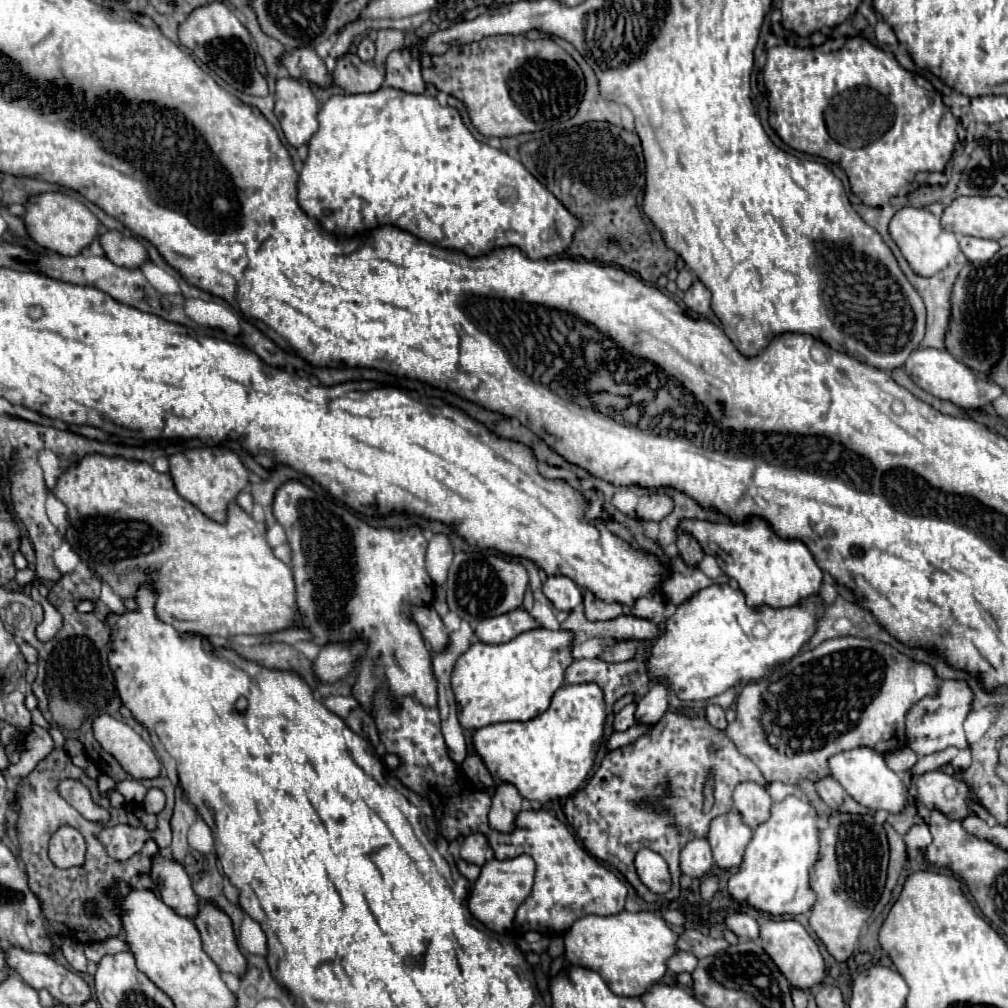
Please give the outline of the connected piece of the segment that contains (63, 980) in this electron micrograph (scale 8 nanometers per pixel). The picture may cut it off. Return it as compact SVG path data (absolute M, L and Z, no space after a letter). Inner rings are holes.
M6 947L6 965L16 971L34 989L48 989L50 995L64 1005L82 1005L90 999L90 989L84 979L48 955L28 953L18 947Z

